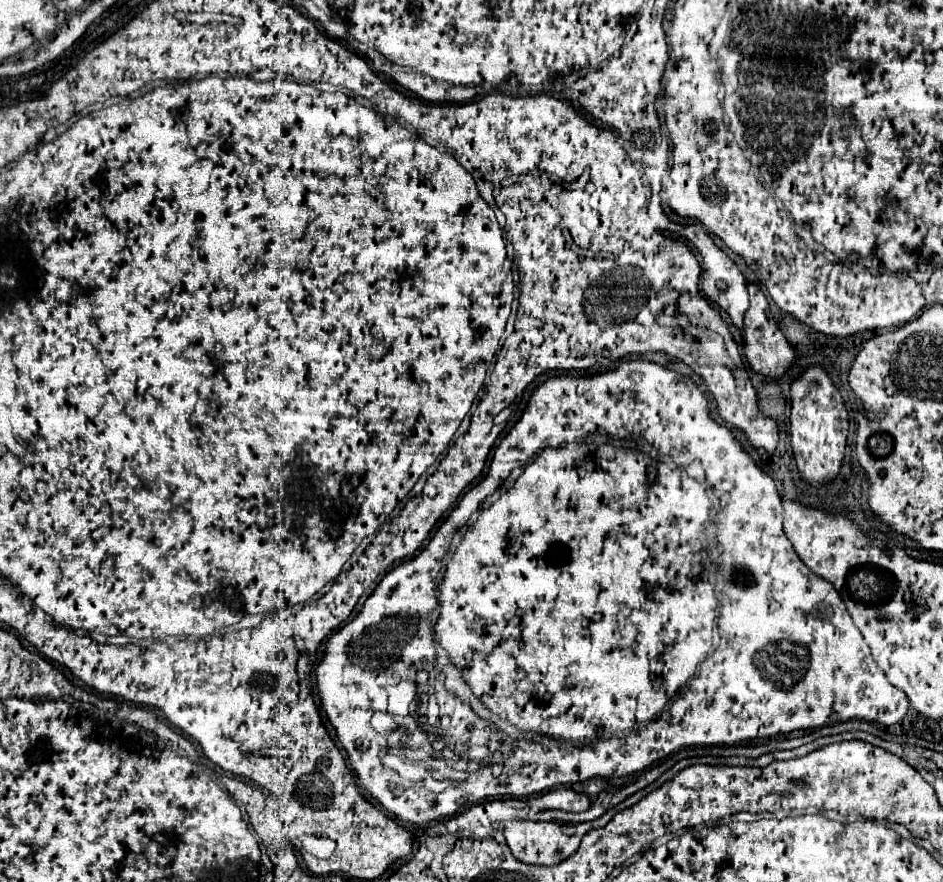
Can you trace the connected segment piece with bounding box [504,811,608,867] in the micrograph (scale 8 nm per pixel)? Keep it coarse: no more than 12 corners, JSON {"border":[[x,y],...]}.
{"border":[[506,823],[504,837],[522,863],[558,865],[582,837],[608,823]]}

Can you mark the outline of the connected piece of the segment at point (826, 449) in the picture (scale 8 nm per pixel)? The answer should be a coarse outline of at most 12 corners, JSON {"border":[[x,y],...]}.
{"border":[[822,365],[792,379],[790,439],[808,483],[838,475],[848,409]]}

